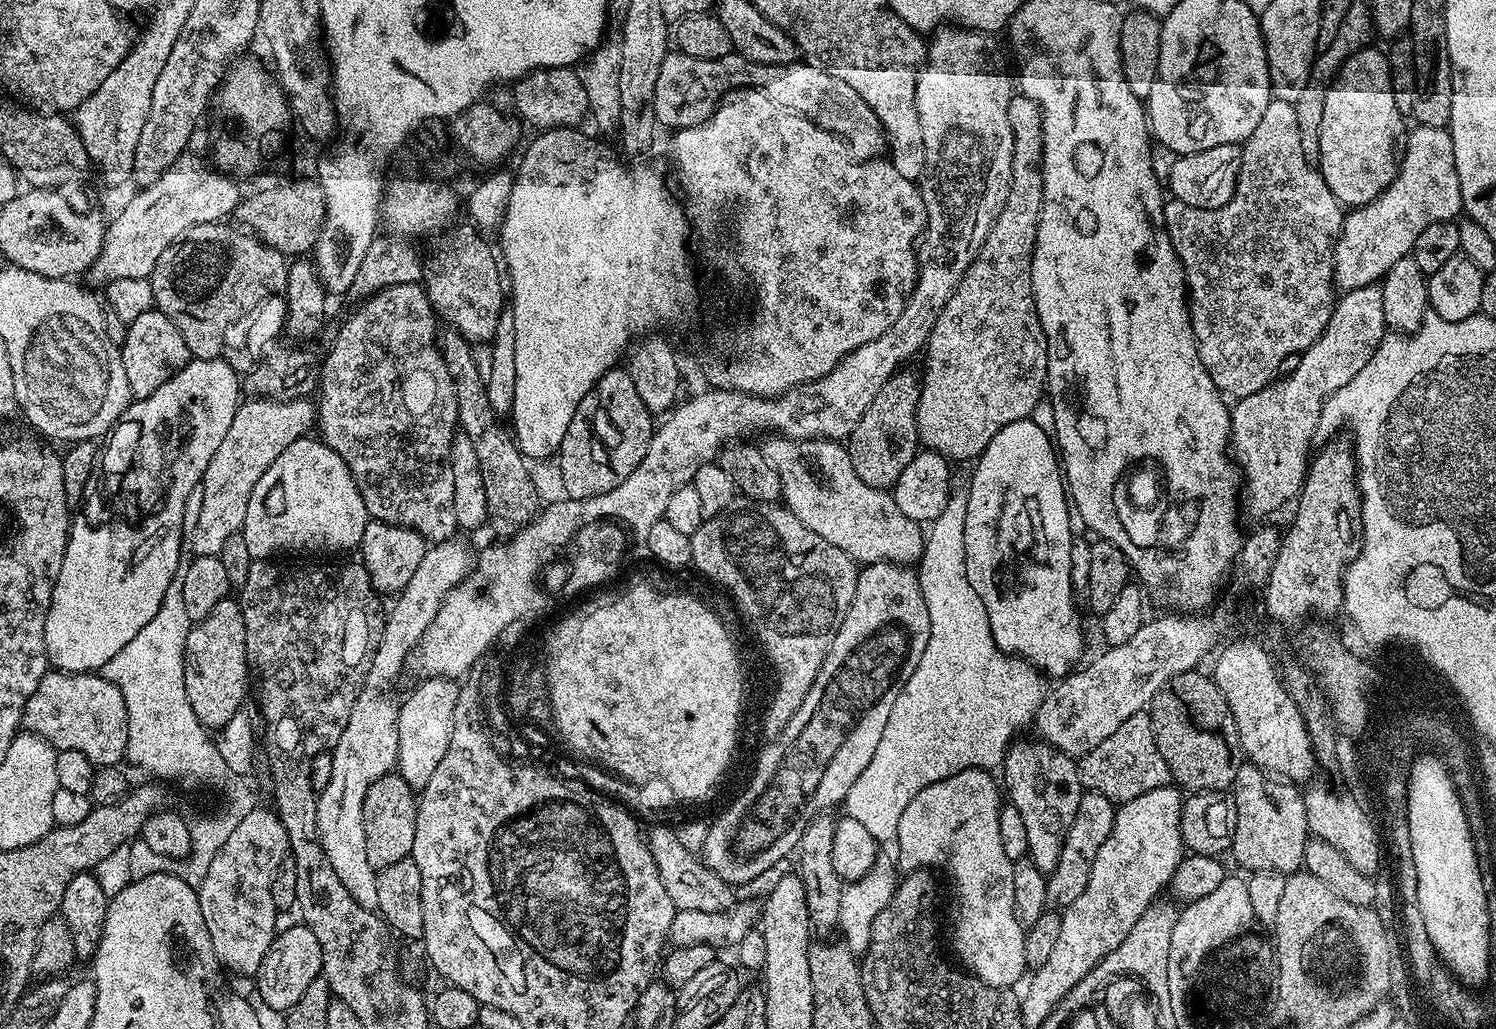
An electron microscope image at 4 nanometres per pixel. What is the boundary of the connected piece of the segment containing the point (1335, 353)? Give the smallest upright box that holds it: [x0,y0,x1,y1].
[1230,284,1386,516]

